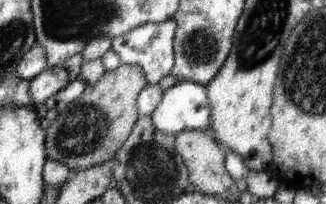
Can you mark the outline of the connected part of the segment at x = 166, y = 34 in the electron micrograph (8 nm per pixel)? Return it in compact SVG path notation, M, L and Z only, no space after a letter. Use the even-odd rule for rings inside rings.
M173 19L160 24L147 23L134 28L130 33L112 39L111 50L120 57L120 63L138 66L147 82L156 85L160 83L160 80L171 75L171 71L174 69L174 36L175 22Z

